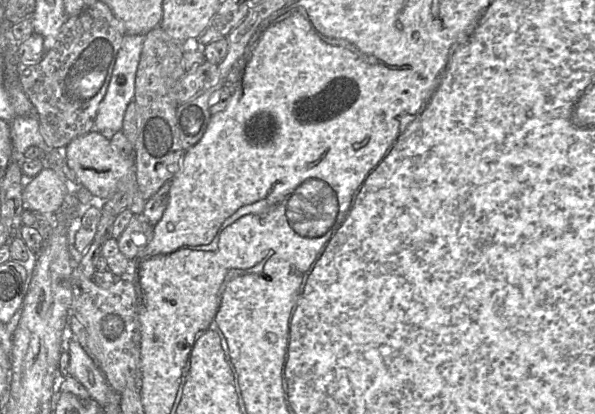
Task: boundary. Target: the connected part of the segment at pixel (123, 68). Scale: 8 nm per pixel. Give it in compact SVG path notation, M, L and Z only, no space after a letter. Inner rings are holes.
M126 34L117 53L104 98L98 106L93 129L111 137L120 131L128 104L134 99L135 76L145 35Z

